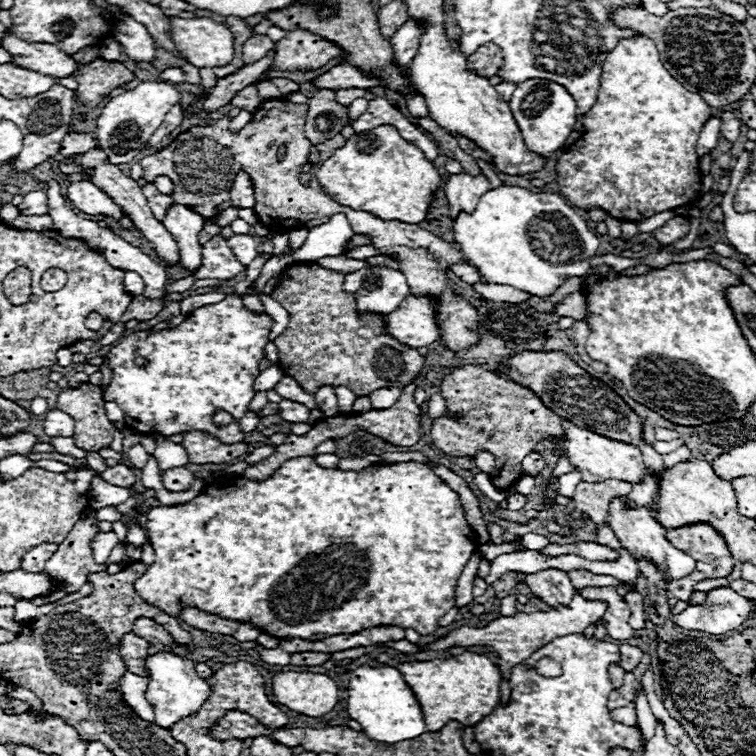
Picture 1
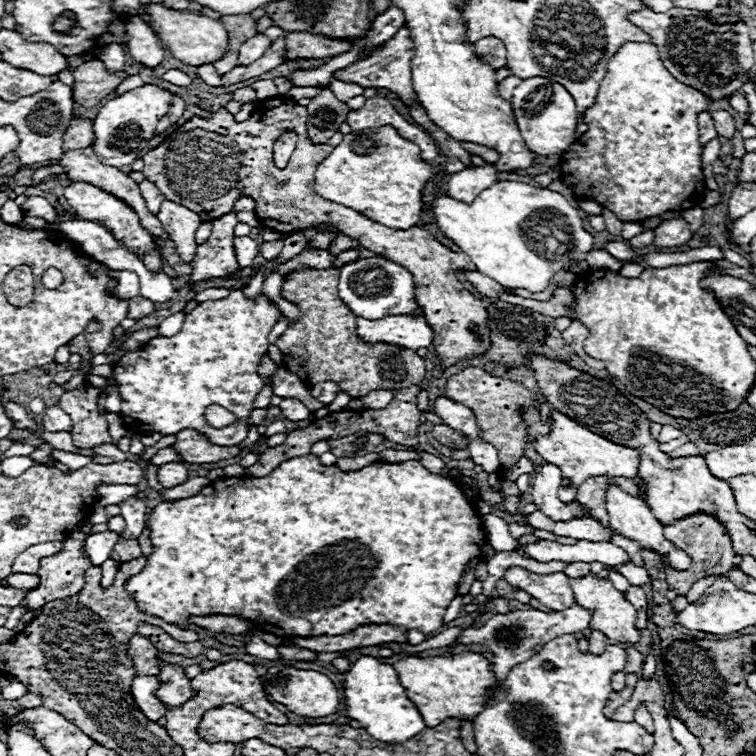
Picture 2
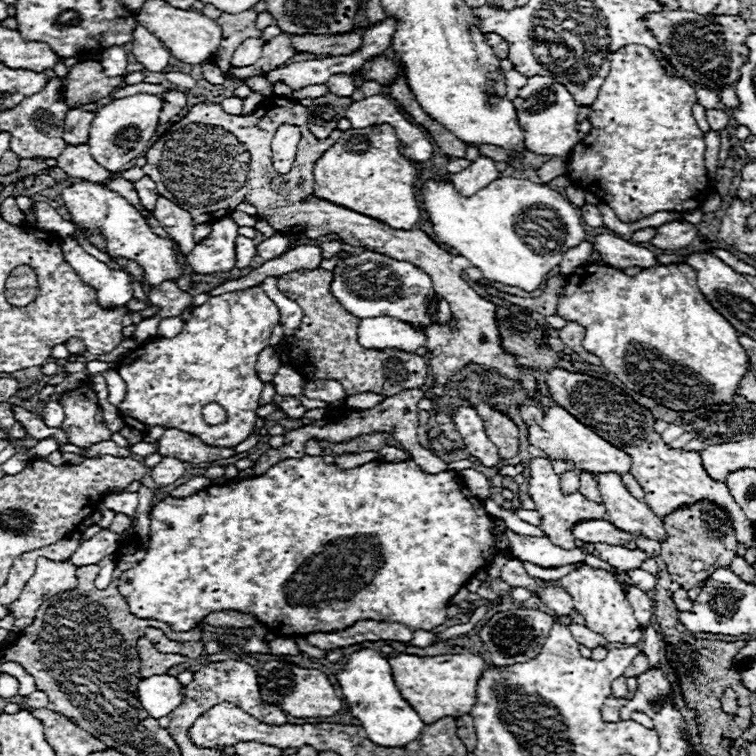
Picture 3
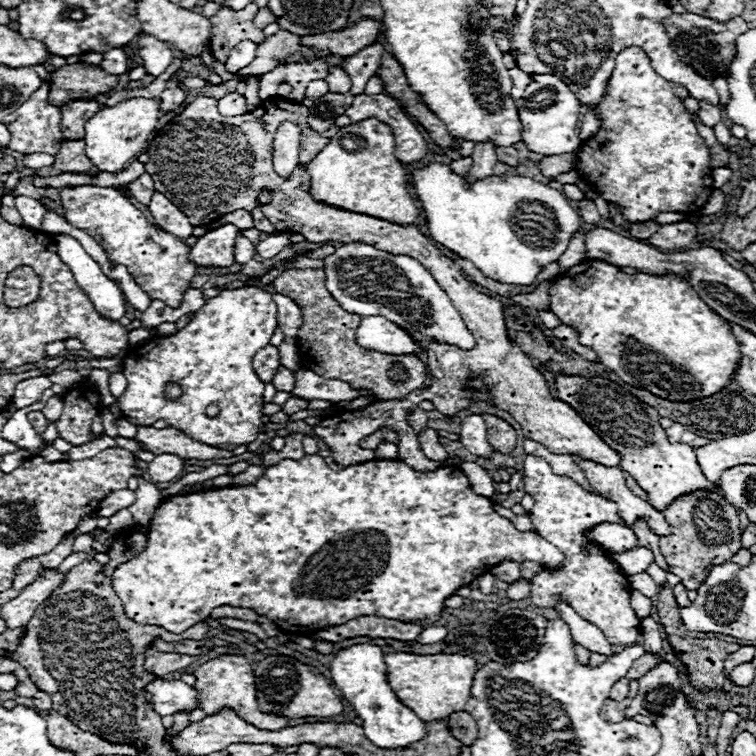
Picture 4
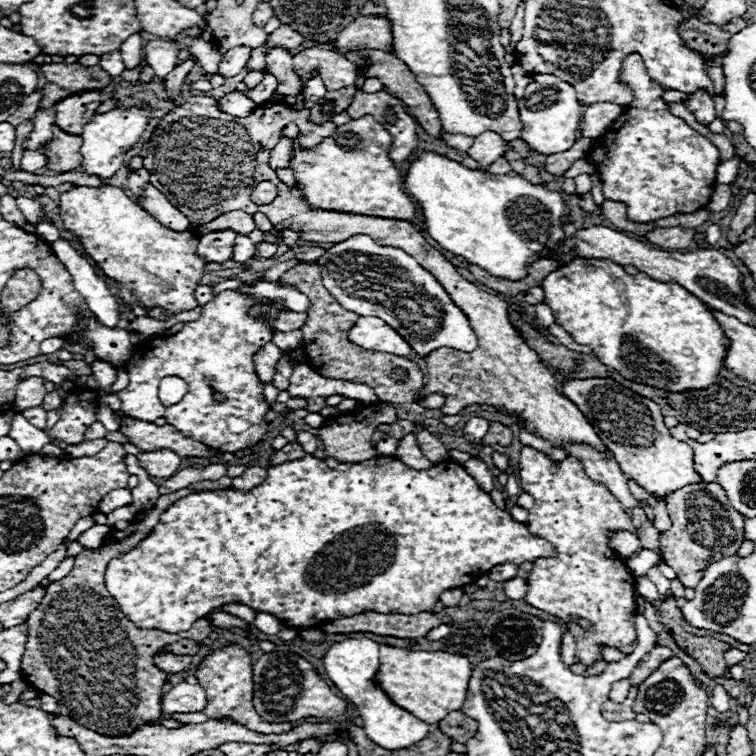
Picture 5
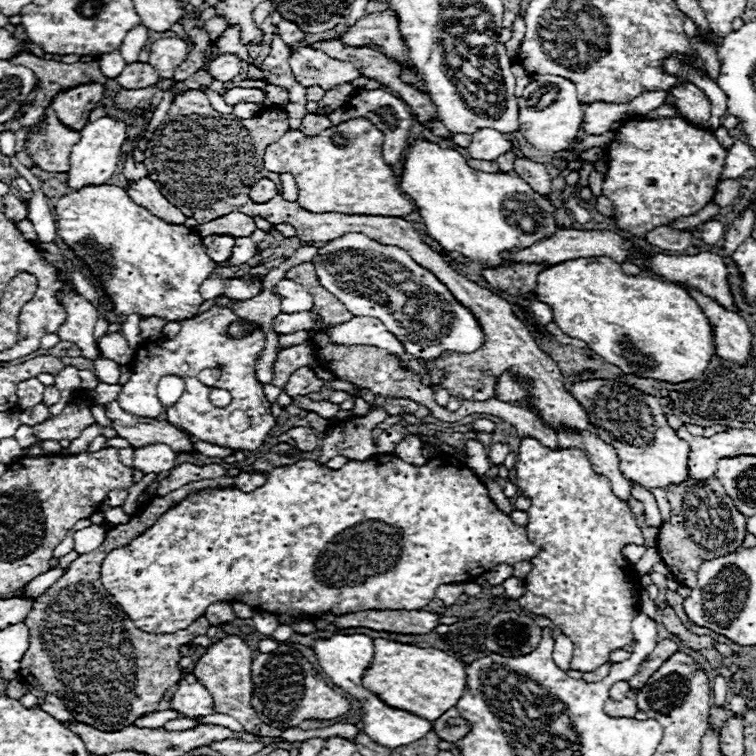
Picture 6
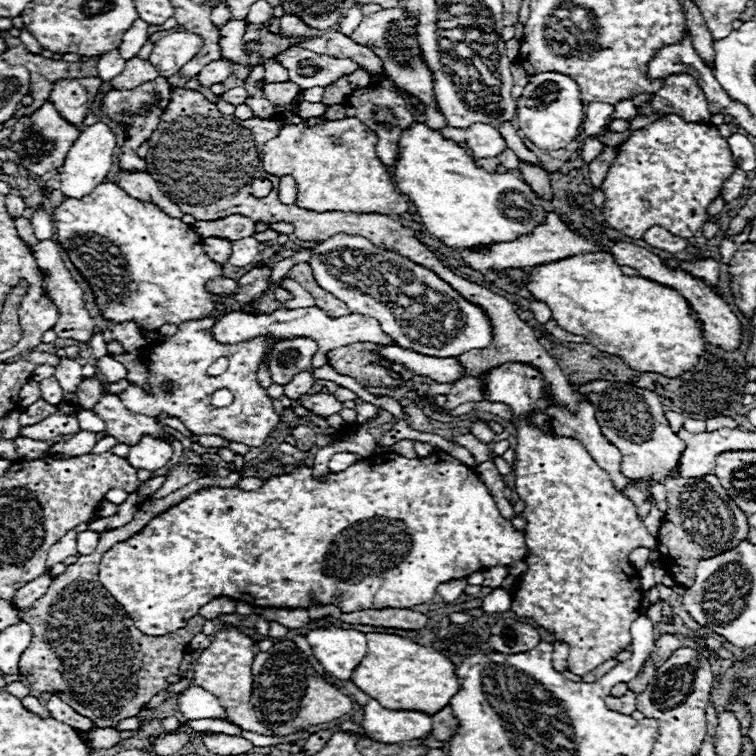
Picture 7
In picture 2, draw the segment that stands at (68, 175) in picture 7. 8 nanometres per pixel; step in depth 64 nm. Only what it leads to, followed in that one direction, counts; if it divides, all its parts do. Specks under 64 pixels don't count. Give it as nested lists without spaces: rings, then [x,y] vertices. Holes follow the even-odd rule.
[[[144,84],[140,88],[134,88],[122,96],[108,100],[100,108],[100,112],[96,114],[96,120],[94,120],[92,148],[96,150],[100,162],[104,160],[104,164],[120,168],[120,166],[128,166],[134,160],[138,160],[140,154],[144,152],[144,148],[140,148],[140,146],[144,142],[152,140],[154,128],[156,128],[158,120],[168,112],[172,98],[174,98],[174,94],[170,90],[164,90],[164,88],[152,86],[152,84]]]

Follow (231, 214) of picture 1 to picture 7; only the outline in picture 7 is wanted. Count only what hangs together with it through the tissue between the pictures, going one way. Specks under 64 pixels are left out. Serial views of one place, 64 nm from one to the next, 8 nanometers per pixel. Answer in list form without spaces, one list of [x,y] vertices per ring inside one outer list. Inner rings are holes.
[[[204,238],[204,250],[206,254],[218,262],[218,264],[226,264],[228,258],[230,258],[230,248],[232,248],[232,242],[226,240],[226,238]]]

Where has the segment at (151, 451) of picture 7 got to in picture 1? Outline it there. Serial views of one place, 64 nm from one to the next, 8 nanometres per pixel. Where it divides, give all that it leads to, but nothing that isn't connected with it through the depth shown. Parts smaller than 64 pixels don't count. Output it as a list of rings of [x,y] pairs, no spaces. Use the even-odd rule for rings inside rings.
[[[172,468],[168,472],[162,474],[162,482],[166,486],[166,490],[170,492],[184,492],[184,490],[190,490],[192,482],[196,480],[194,472],[186,470],[186,468]]]

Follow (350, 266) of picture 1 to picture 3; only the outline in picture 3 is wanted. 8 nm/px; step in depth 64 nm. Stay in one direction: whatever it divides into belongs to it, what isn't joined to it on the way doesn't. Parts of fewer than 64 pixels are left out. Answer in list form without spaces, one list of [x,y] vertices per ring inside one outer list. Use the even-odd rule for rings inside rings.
[[[304,244],[304,246],[298,246],[274,260],[268,260],[264,266],[252,270],[248,276],[242,276],[238,280],[232,280],[232,282],[226,282],[226,284],[220,284],[216,288],[212,288],[208,294],[210,296],[220,296],[220,294],[226,294],[226,292],[234,292],[234,290],[244,290],[244,288],[252,288],[256,284],[262,284],[264,278],[268,276],[282,276],[282,274],[288,274],[288,272],[294,272],[294,270],[316,270],[322,262],[322,250],[320,246],[312,246],[312,244]]]

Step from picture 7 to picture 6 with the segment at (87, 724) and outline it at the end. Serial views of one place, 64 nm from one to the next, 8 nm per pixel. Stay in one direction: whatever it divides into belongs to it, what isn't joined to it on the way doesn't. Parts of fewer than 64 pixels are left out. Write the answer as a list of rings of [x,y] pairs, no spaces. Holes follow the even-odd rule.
[[[48,694],[48,696],[44,698],[44,702],[40,704],[40,708],[42,708],[42,710],[48,710],[48,714],[52,714],[52,716],[54,716],[58,722],[74,720],[74,718],[68,714],[66,706],[60,702],[60,698],[58,698],[58,696],[52,696],[52,694]]]

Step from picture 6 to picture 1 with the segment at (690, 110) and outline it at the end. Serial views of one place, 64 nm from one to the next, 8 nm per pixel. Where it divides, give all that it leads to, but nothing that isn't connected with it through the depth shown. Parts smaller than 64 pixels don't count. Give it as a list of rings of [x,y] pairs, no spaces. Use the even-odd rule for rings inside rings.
[[[724,112],[724,114],[722,114],[720,130],[722,130],[722,136],[724,136],[726,140],[730,140],[730,142],[738,140],[738,136],[740,136],[740,126],[742,126],[742,122],[740,122],[740,118],[738,118],[736,114],[732,114],[732,112]]]

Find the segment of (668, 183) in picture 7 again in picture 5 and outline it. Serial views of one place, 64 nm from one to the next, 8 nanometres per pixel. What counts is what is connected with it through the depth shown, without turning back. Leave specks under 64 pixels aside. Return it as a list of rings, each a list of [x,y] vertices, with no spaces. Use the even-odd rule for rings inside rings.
[[[630,54],[624,58],[620,80],[632,88],[634,100],[608,126],[606,134],[598,138],[600,144],[592,146],[586,154],[588,160],[598,170],[598,176],[602,180],[604,198],[614,200],[614,202],[624,202],[628,208],[626,218],[630,218],[632,222],[654,222],[658,218],[666,218],[674,214],[690,214],[690,212],[700,210],[702,206],[708,204],[712,190],[714,190],[718,156],[720,156],[718,148],[712,142],[708,142],[704,136],[700,136],[696,130],[692,130],[682,118],[674,116],[668,110],[668,102],[662,100],[664,86],[652,82],[640,54]]]

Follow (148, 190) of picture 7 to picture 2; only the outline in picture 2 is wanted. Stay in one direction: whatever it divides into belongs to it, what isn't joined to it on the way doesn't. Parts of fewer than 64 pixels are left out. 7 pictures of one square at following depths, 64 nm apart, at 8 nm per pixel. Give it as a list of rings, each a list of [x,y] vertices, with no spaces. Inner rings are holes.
[[[164,200],[158,218],[160,218],[164,230],[168,230],[170,238],[174,240],[176,252],[182,258],[182,262],[190,264],[194,260],[196,248],[198,248],[194,234],[196,234],[198,226],[202,224],[200,216],[196,212],[188,210],[186,206]]]

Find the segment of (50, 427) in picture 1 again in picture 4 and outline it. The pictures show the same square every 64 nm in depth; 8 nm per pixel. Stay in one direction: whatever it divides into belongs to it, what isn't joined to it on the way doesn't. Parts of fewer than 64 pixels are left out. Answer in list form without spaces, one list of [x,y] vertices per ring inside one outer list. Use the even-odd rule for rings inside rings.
[[[56,394],[46,402],[46,408],[42,408],[42,414],[48,422],[58,422],[62,416],[62,398]]]

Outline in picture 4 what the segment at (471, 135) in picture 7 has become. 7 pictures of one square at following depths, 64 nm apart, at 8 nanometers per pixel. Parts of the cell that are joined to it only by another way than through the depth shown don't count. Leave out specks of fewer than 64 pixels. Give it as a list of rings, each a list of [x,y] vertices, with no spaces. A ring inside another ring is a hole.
[[[478,142],[474,146],[474,154],[472,154],[472,168],[466,172],[468,174],[468,180],[470,182],[476,182],[476,180],[482,180],[486,176],[492,176],[494,174],[494,166],[496,166],[496,154],[494,154],[494,144],[486,142]]]

